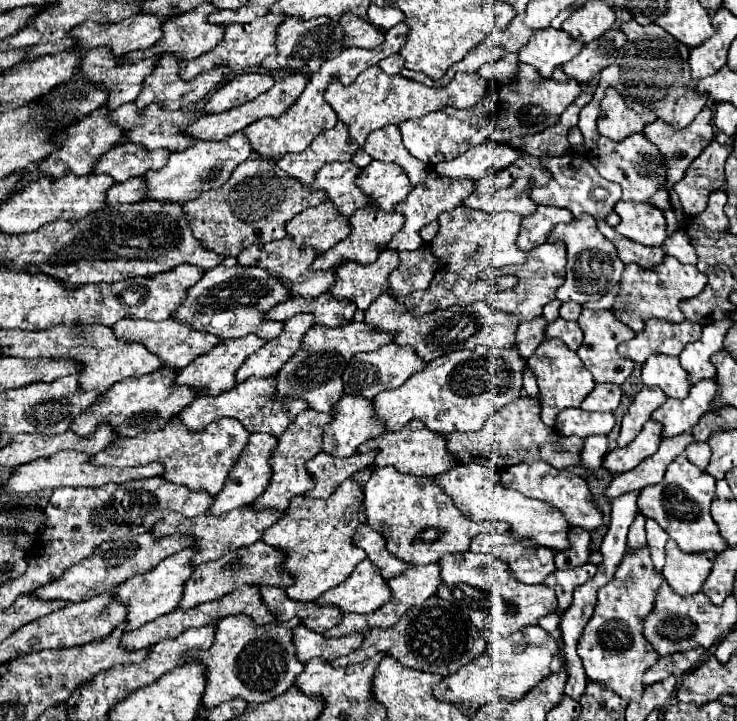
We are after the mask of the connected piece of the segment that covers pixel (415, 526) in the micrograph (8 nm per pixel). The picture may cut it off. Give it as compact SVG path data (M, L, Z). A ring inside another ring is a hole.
M393 465L373 469L371 479L363 487L363 493L365 493L365 507L367 507L367 523L385 537L387 549L393 555L397 555L399 559L409 561L413 565L437 563L445 553L463 553L469 549L471 539L479 533L507 533L509 531L509 525L505 525L505 523L469 521L469 517L465 517L465 513L461 513L457 509L457 505L453 505L453 501L449 501L449 497L445 497L445 491L437 489L437 485L433 485L433 477L397 473L397 469L393 469Z

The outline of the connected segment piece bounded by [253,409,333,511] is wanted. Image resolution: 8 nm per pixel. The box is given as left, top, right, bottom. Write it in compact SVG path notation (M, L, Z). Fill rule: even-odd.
M313 409L303 411L301 415L297 415L297 419L285 429L285 433L279 437L279 445L273 453L271 459L271 469L273 469L273 479L269 489L253 503L255 509L287 509L291 497L299 495L299 493L307 493L313 489L313 477L309 477L309 471L305 471L305 463L309 461L309 457L315 457L317 453L321 453L321 435L323 435L323 427L333 419L333 413L317 413Z

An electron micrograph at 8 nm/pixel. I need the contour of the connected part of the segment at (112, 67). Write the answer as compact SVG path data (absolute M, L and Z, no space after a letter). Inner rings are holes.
M89 49L81 61L81 75L91 83L109 89L107 105L117 109L119 105L137 99L145 77L153 73L159 59L161 57L149 57L127 63L123 57L109 57L109 49Z

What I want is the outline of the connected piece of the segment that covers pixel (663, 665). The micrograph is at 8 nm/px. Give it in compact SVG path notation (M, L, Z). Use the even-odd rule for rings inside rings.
M691 649L691 651L685 651L685 653L671 653L669 657L661 657L653 667L649 667L645 671L645 677L643 677L643 683L645 685L651 685L651 683L657 683L669 675L683 675L687 673L689 669L697 667L701 663L701 659L705 657L705 649Z

